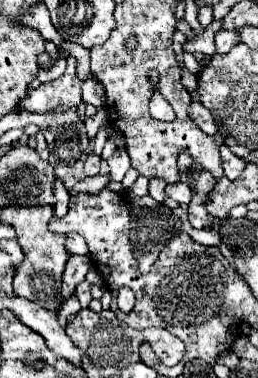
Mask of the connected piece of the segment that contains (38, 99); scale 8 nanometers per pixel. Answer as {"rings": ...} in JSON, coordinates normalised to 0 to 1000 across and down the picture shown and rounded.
{"rings":[[[264,146],[256,156],[264,156],[264,172],[256,172],[248,198],[217,209],[209,220],[163,220],[147,235],[116,235],[109,251],[78,272],[78,288],[178,299],[178,294],[202,294],[225,272],[310,278],[318,214],[295,204],[295,156],[279,146]]]}

